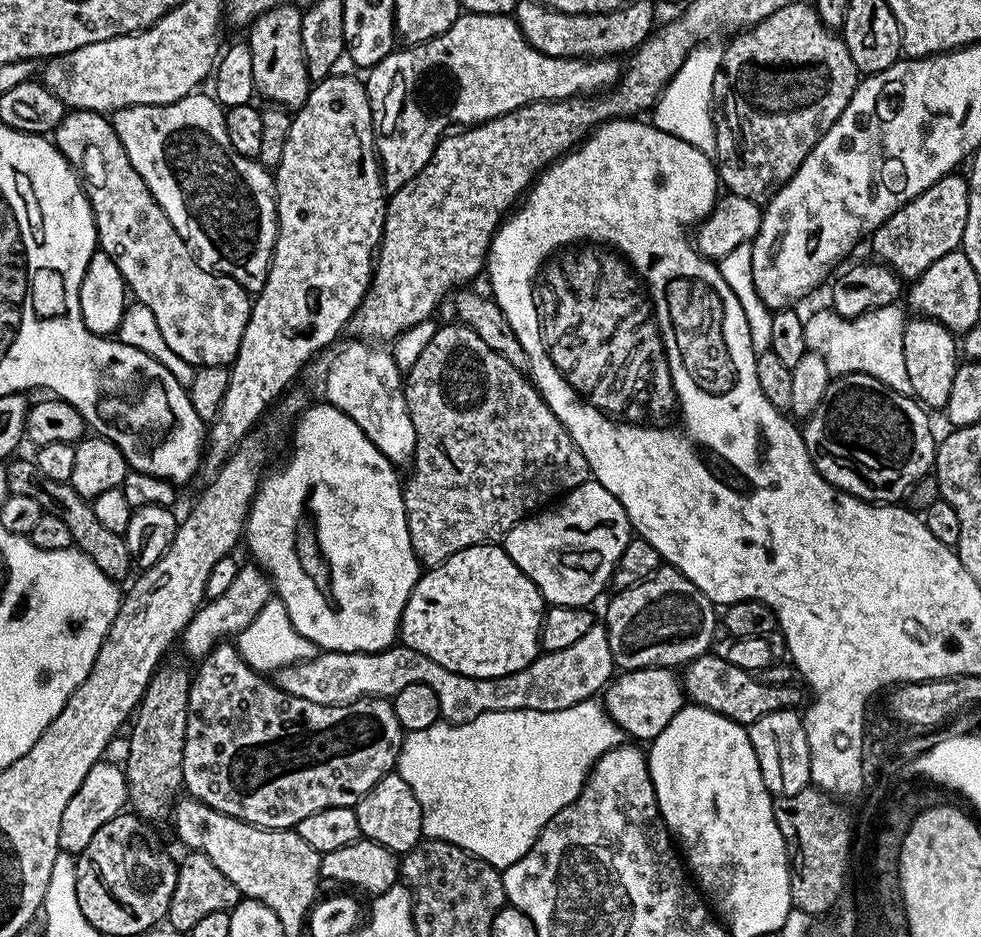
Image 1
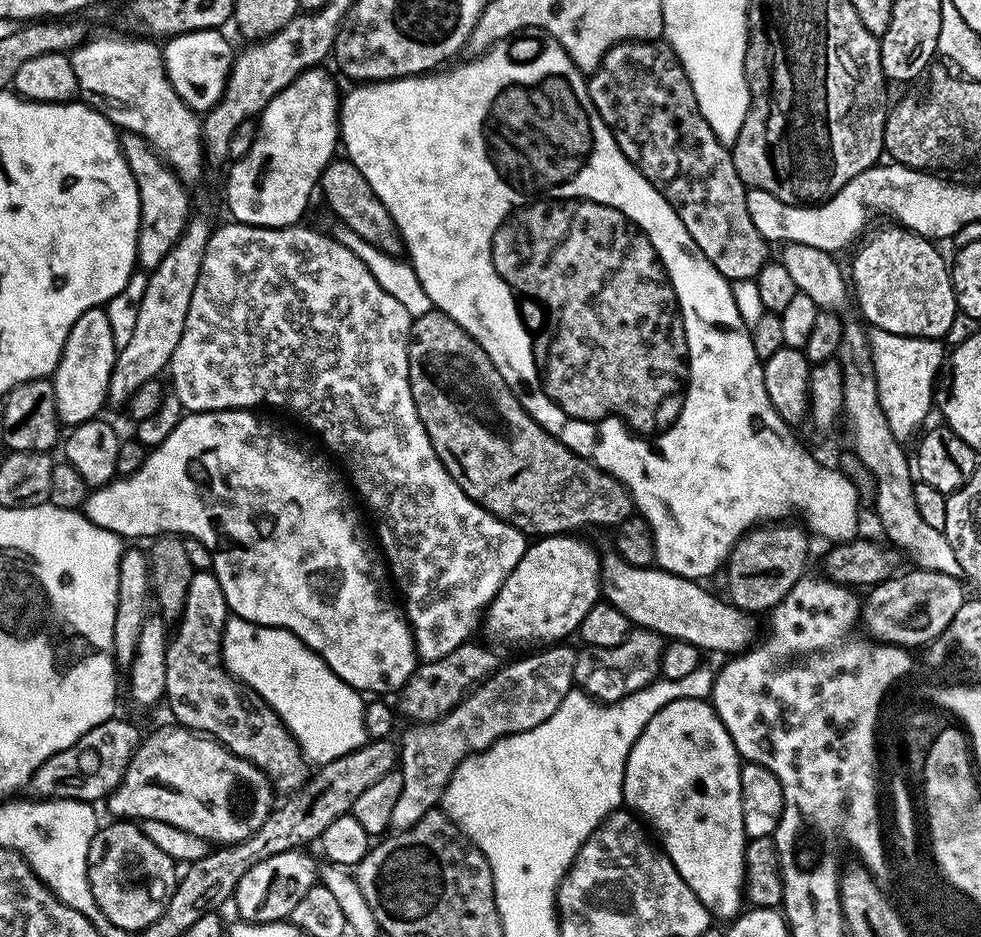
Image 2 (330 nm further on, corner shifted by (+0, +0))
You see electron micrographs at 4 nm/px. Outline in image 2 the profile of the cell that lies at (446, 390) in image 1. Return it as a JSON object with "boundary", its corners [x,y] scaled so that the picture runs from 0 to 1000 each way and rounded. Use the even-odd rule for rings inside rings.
{"boundary":[[[441,331],[421,340],[420,353],[416,364],[416,402],[418,403],[418,416],[422,425],[422,433],[426,438],[426,446],[442,476],[442,485],[446,485],[446,489],[451,493],[451,497],[455,497],[459,510],[463,510],[463,514],[467,514],[467,519],[471,519],[471,523],[477,530],[483,537],[491,539],[495,545],[504,549],[509,555],[518,556],[527,566],[537,570],[539,573],[554,574],[579,570],[584,566],[591,566],[587,564],[597,562],[598,559],[621,559],[621,561],[627,561],[633,559],[639,551],[645,550],[646,539],[644,537],[644,528],[640,526],[640,520],[634,514],[630,514],[621,504],[616,504],[608,495],[602,495],[601,492],[595,491],[587,483],[581,481],[572,470],[568,470],[566,465],[560,463],[530,432],[528,425],[522,418],[522,413],[514,407],[512,399],[508,399],[508,395],[504,391],[504,386],[495,378],[495,374],[491,374],[491,369],[486,363],[475,352],[471,352],[471,348],[467,348],[467,344],[463,344],[463,339],[459,339],[454,333]]]}

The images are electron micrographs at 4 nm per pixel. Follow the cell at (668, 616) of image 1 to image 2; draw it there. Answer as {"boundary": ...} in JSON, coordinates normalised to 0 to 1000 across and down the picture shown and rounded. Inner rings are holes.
{"boundary":[[[648,670],[638,681],[638,685],[634,685],[630,689],[592,691],[587,697],[587,710],[585,711],[586,733],[598,739],[604,747],[626,751],[628,748],[661,733],[673,721],[673,708],[678,686],[678,681],[671,676],[659,670]]]}

